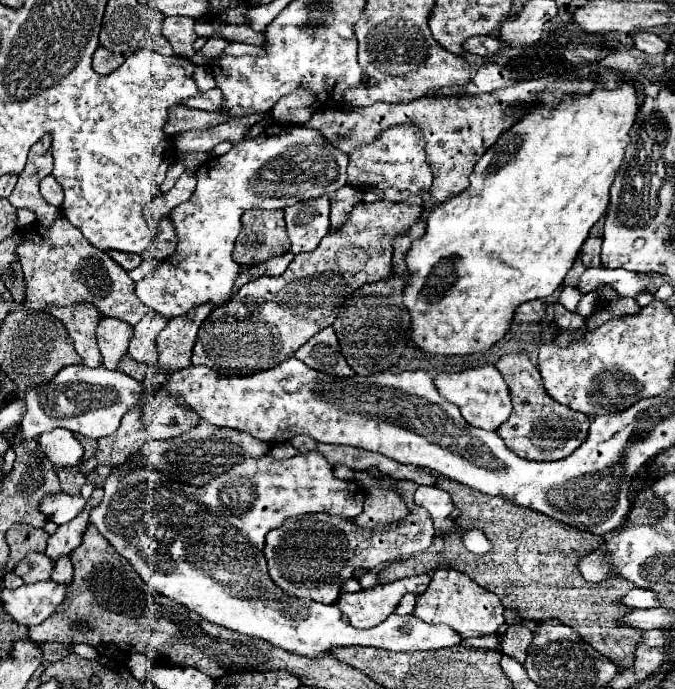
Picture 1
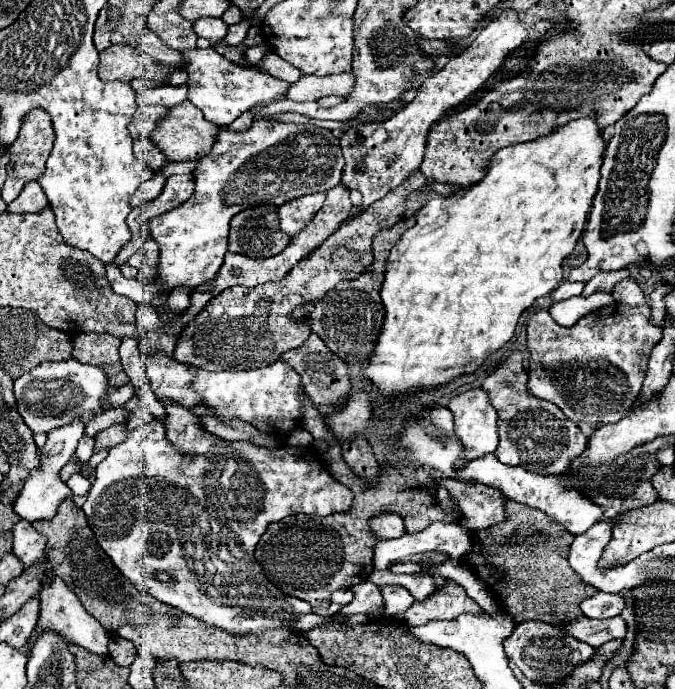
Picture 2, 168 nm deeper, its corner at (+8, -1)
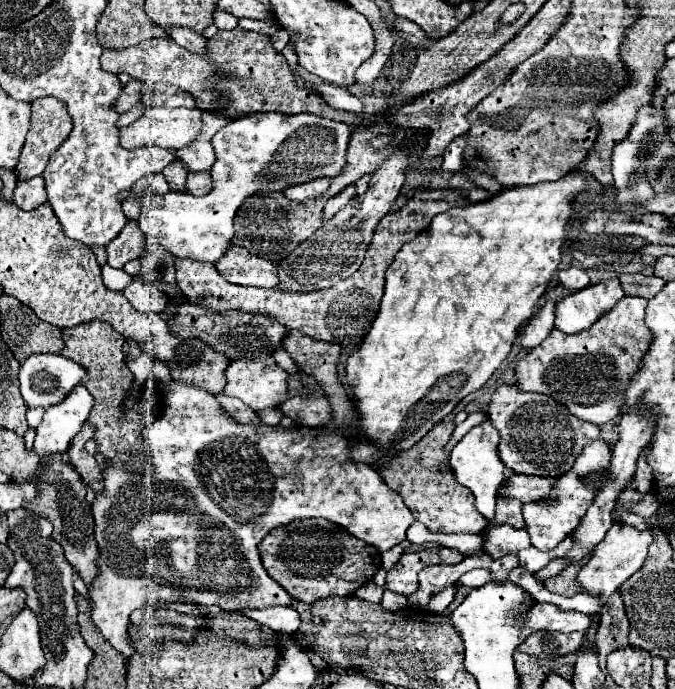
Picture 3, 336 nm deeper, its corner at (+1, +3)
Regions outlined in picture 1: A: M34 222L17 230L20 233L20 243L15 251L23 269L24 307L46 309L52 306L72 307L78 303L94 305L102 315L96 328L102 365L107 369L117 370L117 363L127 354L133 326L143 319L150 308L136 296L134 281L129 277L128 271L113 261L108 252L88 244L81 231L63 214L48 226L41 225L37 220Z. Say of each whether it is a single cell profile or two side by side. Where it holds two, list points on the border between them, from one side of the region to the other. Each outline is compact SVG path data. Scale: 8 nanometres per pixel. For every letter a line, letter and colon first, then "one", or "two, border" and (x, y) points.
A: two, border (102, 317), (118, 318), (132, 326)

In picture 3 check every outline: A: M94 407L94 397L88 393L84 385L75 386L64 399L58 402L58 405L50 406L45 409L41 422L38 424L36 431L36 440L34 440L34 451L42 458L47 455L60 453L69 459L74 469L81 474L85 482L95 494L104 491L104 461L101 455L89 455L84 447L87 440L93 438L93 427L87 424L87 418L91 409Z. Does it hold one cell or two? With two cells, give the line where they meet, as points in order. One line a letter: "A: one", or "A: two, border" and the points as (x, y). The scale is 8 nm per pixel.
A: two, border (86, 424), (69, 442), (66, 455)

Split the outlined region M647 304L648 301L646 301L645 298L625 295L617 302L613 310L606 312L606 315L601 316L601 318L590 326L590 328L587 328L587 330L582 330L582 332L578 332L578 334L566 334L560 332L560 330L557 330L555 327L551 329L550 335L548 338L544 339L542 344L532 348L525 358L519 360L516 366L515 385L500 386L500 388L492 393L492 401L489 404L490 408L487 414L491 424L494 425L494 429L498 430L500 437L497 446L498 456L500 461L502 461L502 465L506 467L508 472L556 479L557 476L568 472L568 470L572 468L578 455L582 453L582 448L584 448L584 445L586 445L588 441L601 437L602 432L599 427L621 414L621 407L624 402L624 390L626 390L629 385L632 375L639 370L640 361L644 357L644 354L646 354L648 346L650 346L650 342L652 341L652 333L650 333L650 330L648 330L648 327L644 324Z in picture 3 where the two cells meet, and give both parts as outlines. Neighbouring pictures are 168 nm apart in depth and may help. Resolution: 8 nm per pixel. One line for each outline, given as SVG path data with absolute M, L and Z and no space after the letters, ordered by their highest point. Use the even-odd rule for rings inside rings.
M623 296L616 307L601 316L587 330L578 334L566 334L556 327L551 329L548 338L542 344L532 348L516 366L516 383L522 392L543 394L563 404L576 418L602 426L621 414L624 402L624 390L629 385L632 375L639 370L639 364L652 341L652 333L644 324L648 301L638 296Z
M518 385L500 386L491 397L487 415L498 430L498 456L508 472L556 479L572 468L588 441L601 437L599 426L576 418L552 397L522 392Z

